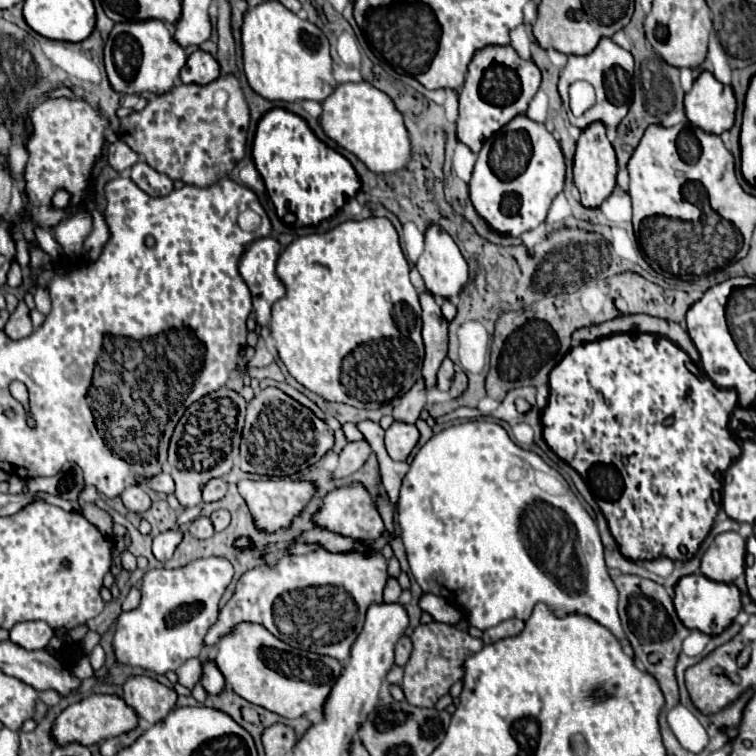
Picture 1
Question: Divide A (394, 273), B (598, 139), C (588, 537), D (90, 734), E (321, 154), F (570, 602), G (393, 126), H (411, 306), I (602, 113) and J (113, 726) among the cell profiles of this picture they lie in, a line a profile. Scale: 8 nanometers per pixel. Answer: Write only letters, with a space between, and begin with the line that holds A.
A H
B
C F
D J
E
G
I

